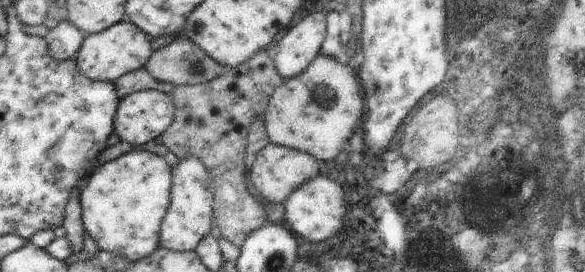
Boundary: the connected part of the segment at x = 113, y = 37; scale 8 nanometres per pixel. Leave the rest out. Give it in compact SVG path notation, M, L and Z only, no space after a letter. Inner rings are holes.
M119 22L105 31L88 35L74 59L84 77L91 81L114 83L123 75L144 68L151 55L150 37L133 23Z

